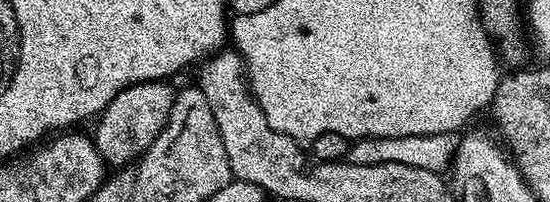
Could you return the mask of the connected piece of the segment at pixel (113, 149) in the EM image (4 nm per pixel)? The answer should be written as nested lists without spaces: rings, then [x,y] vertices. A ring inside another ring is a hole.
[[[166,80],[157,82],[133,82],[110,101],[101,114],[97,115],[98,127],[92,131],[94,146],[100,152],[102,161],[110,168],[122,168],[133,163],[146,153],[156,136],[166,127],[168,116],[176,105],[176,90]]]

